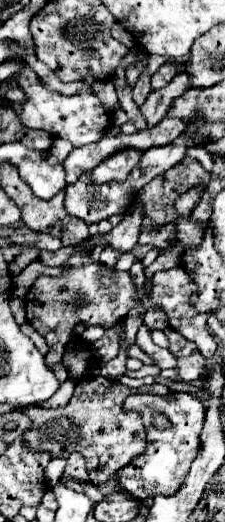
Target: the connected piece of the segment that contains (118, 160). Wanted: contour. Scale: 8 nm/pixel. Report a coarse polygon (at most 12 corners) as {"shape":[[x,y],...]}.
{"shape":[[119,150],[91,170],[95,184],[127,180],[141,150]]}

